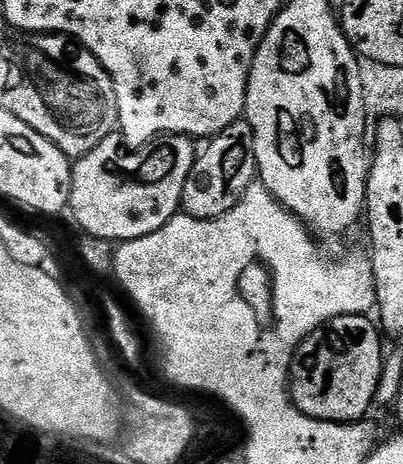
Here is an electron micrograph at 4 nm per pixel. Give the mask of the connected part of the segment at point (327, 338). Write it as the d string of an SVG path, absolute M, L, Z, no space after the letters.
M367 315L330 316L295 350L289 392L295 406L304 414L325 422L354 423L362 420L368 414L366 411L373 407L385 356L384 336L369 320Z

